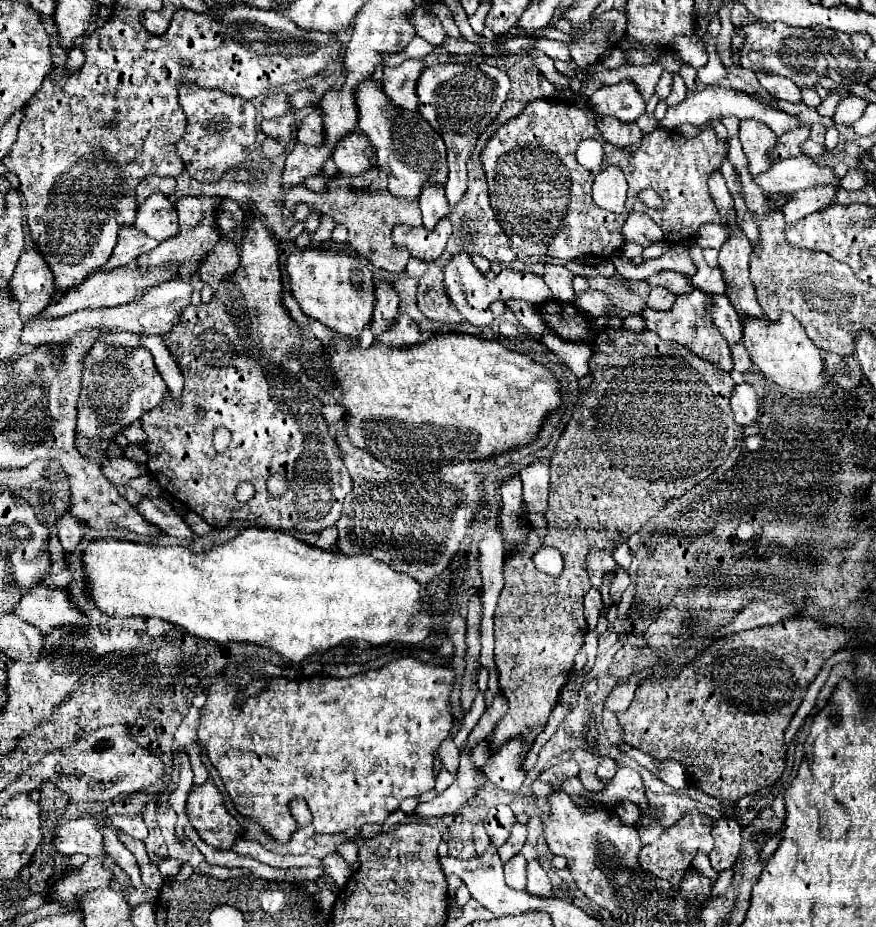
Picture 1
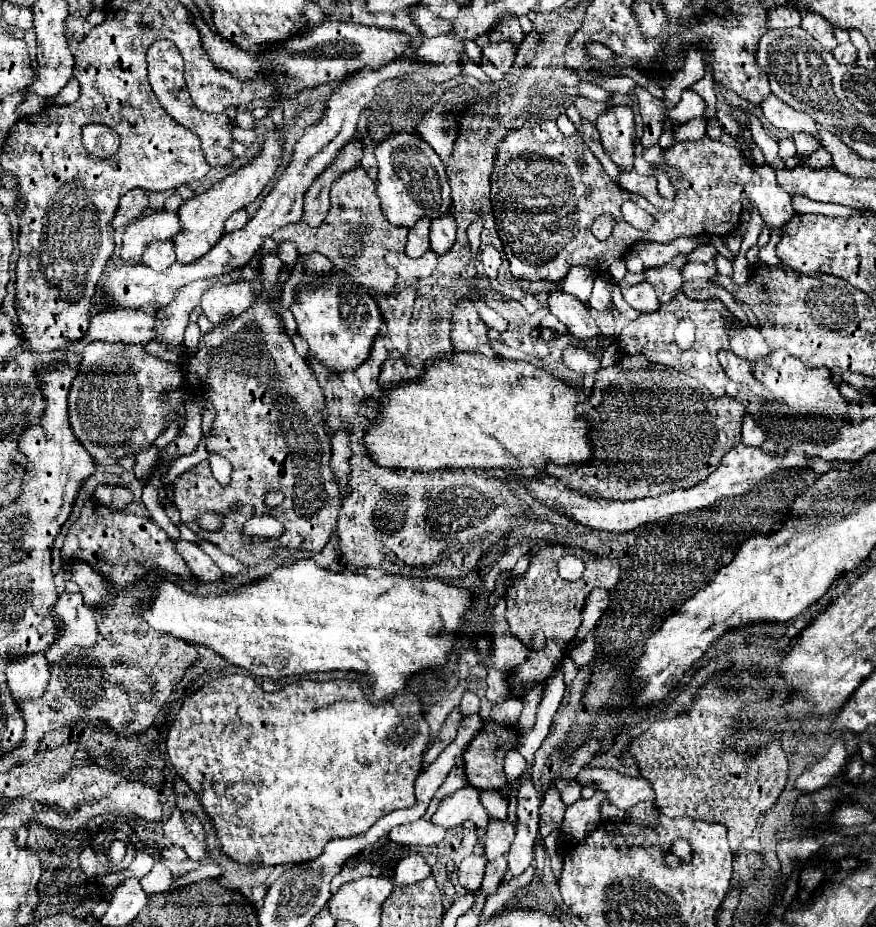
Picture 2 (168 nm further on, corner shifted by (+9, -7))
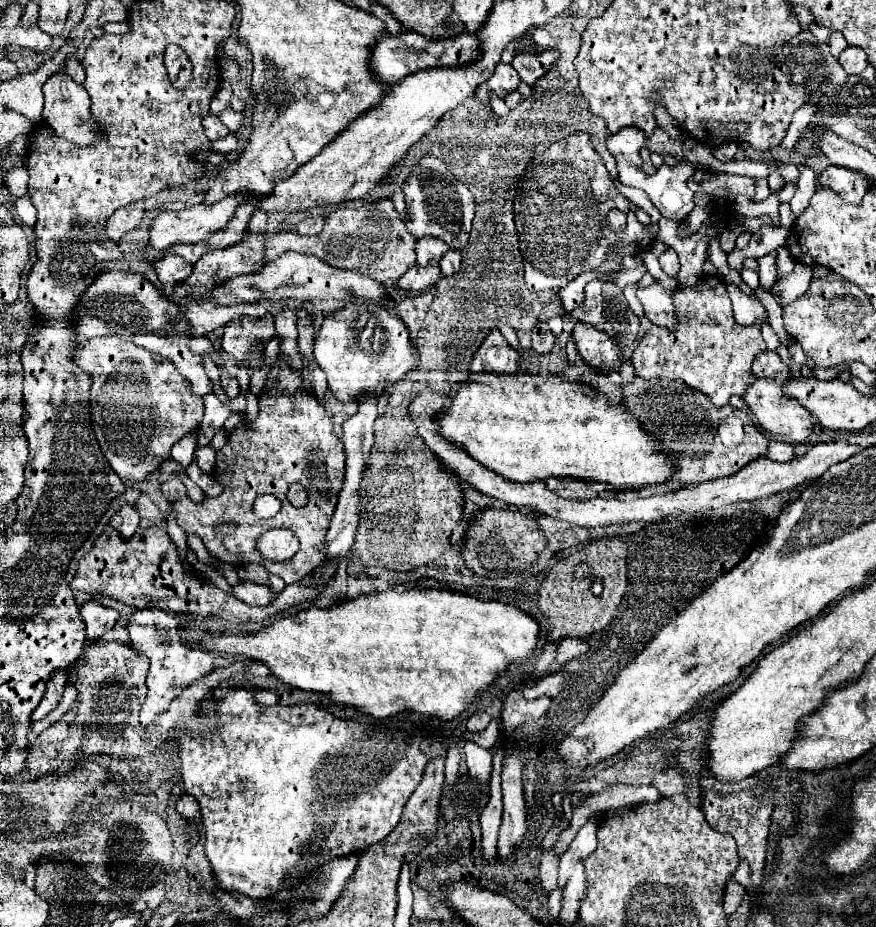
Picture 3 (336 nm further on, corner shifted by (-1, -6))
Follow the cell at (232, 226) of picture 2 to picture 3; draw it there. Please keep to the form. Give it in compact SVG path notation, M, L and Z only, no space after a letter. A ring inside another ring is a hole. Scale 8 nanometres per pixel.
M255 211L251 221L249 221L249 231L251 233L265 233L267 231L267 215L263 211Z

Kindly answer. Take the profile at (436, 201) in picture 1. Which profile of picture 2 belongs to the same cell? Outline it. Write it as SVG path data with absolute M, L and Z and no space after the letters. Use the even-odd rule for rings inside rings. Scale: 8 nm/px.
M419 220L419 224L415 224L415 228L409 230L405 246L405 254L409 258L419 258L429 250L429 226L429 220Z

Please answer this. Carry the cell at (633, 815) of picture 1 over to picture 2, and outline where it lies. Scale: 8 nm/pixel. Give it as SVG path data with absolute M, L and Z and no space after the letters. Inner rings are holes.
M585 766L585 768L581 768L577 782L581 788L593 784L597 790L603 790L607 794L607 800L611 804L619 806L621 810L629 810L637 802L655 800L653 788L651 788L651 784L647 784L647 780L625 776L625 774L619 774L617 770L609 770L609 768L587 768ZM601 780L603 780L603 786L599 786Z

